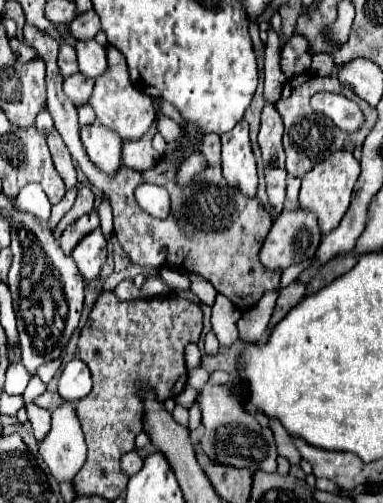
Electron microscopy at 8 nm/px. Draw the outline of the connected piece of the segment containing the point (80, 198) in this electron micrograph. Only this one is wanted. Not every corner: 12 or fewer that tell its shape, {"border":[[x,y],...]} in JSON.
{"border":[[83,186],[69,214],[55,226],[53,236],[61,232],[77,218],[95,210],[95,195],[89,186]]}

